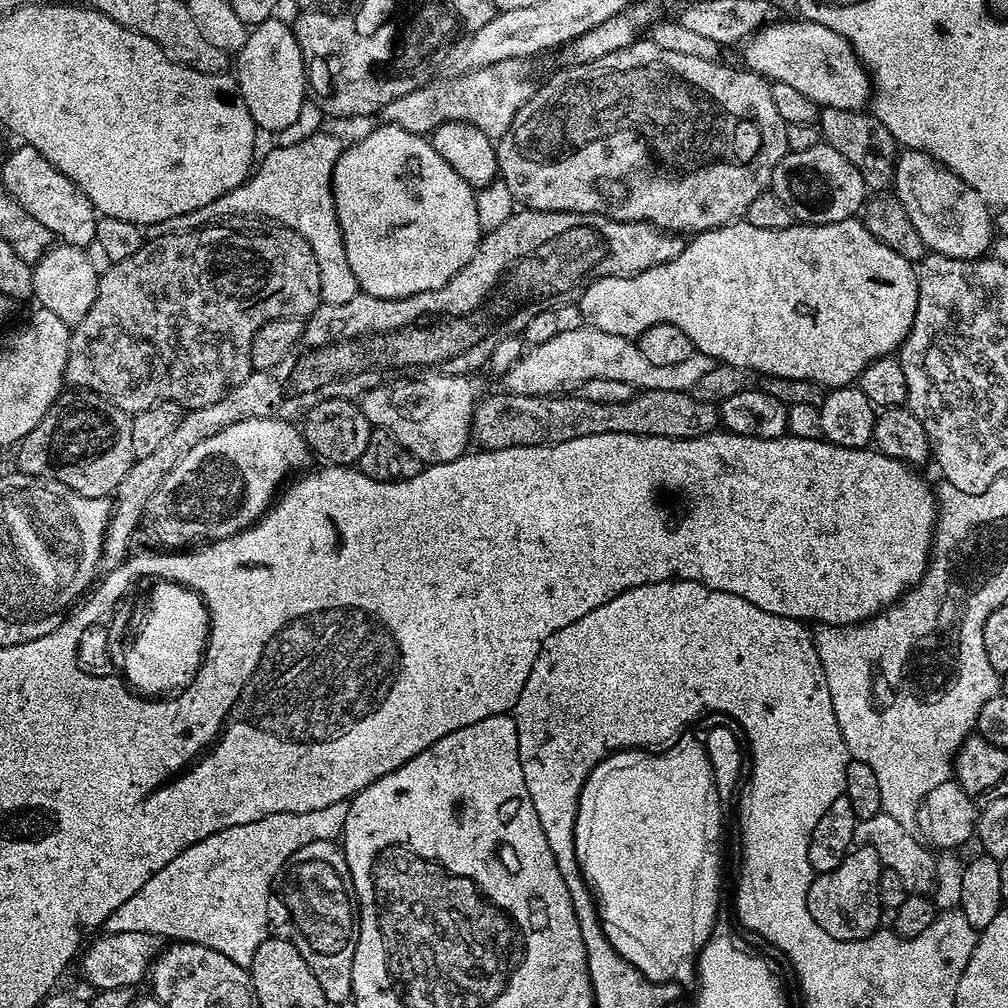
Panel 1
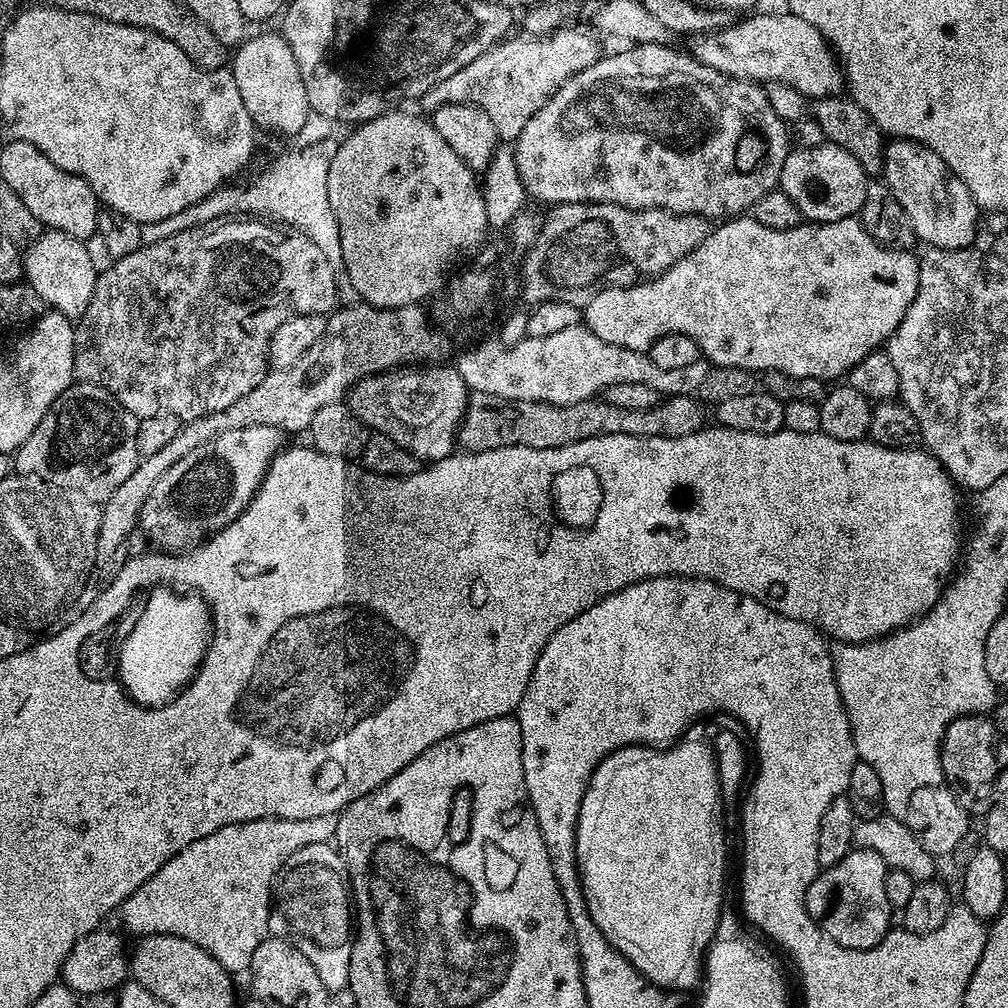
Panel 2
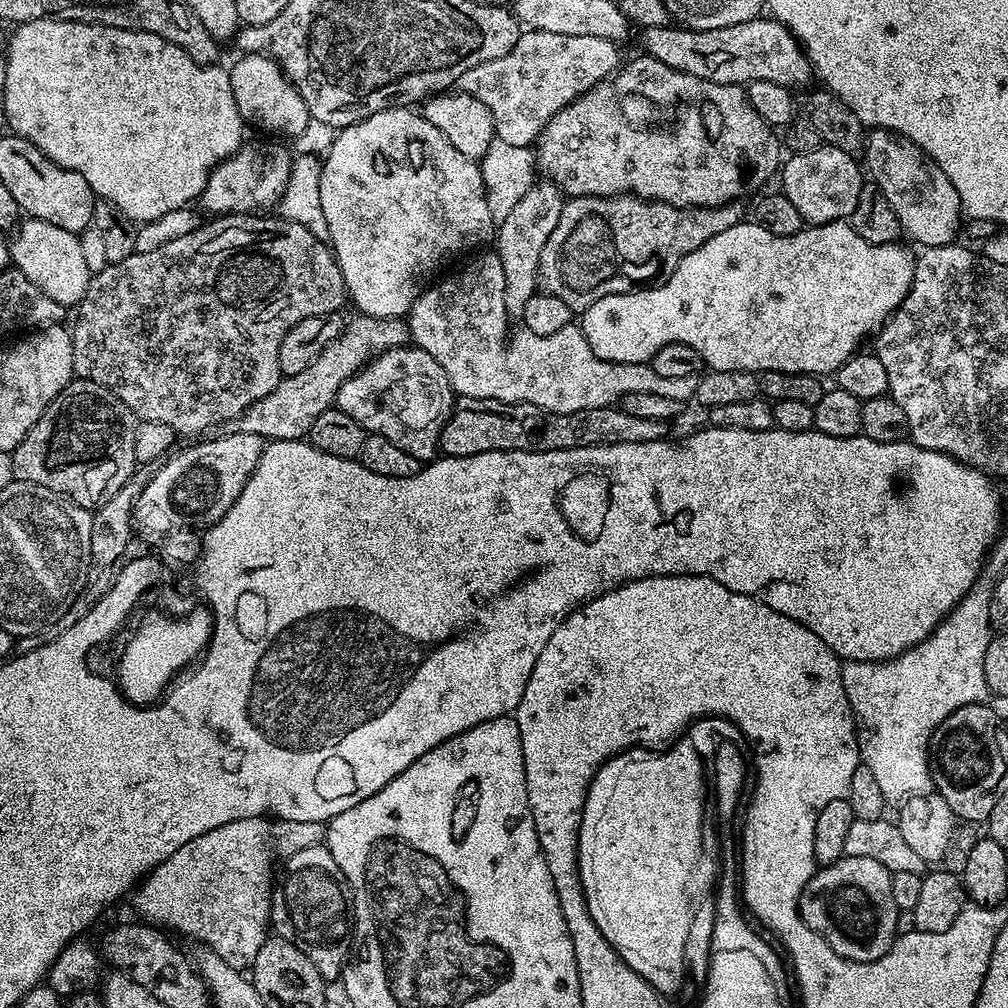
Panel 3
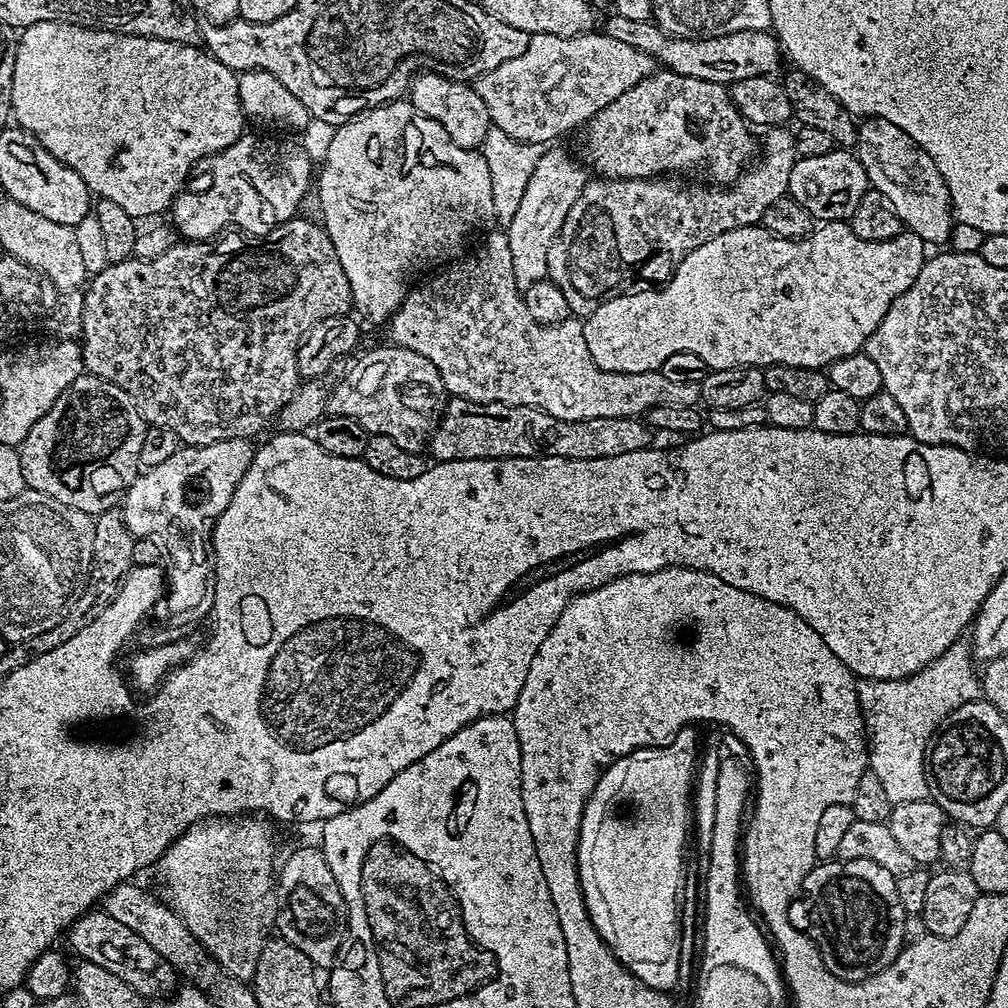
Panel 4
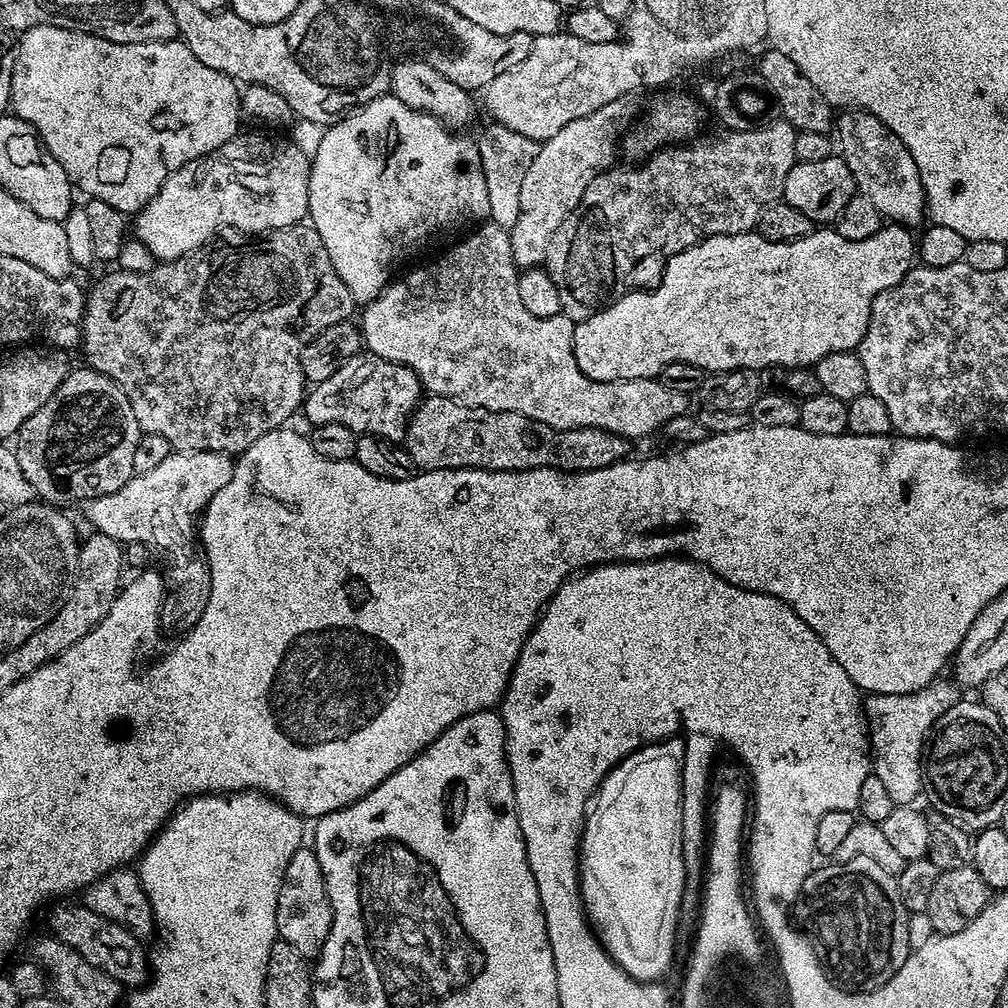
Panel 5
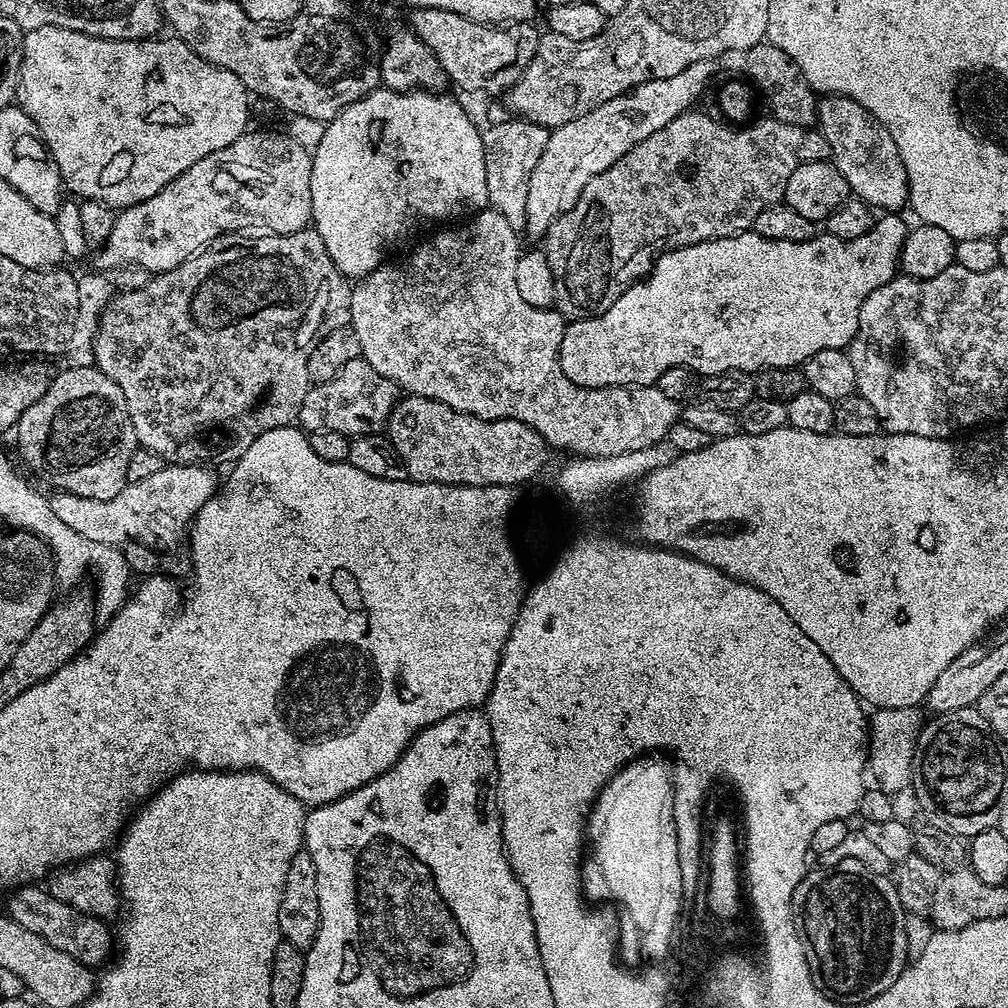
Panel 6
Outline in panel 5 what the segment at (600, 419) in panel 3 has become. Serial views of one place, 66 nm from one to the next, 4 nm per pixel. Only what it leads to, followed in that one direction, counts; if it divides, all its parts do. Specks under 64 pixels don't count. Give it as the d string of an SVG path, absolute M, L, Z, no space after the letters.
M425 395L408 418L402 447L415 467L429 468L604 468L629 455L633 441L604 428L555 429L517 412L472 408L445 396Z

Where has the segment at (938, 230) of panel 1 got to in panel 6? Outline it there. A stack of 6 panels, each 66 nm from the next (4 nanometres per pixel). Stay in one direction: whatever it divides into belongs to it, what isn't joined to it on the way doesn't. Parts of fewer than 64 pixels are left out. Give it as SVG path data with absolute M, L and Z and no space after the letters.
M821 95L816 105L816 124L818 130L826 134L832 151L831 163L835 164L842 178L846 178L853 197L865 200L876 210L900 210L908 204L908 171L890 130L877 124L876 119L861 104L854 102L852 96Z

